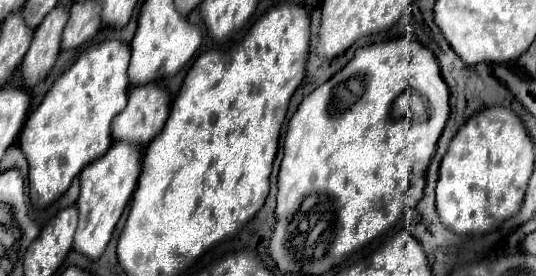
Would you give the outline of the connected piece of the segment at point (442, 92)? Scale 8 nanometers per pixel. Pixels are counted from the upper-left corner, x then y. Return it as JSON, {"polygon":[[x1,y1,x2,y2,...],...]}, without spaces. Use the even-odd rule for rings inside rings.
{"polygon":[[400,37,356,49,346,67,306,95,294,117,288,121,284,159,278,173,276,227,268,245,270,255,346,257,384,233,396,219,401,219,402,216,398,215,403,215,403,209,414,207,422,199,426,169,436,153,438,137,450,115,448,99,450,91,440,75,434,53,418,41],[310,195,314,197,314,221,310,221],[302,237,308,237,306,245,302,245,302,251,290,253,288,245,298,247,298,239]]}

